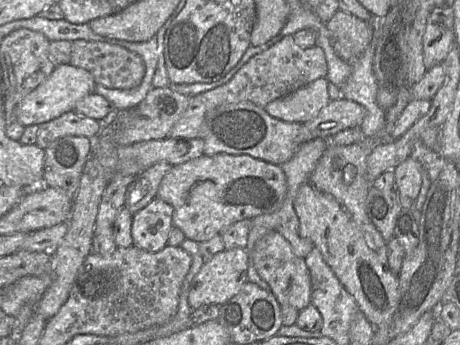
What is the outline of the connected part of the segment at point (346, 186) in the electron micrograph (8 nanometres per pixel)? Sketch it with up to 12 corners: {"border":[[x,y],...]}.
{"border":[[412,100],[377,137],[329,144],[293,202],[299,235],[373,326],[399,277],[366,212],[367,156]]}

